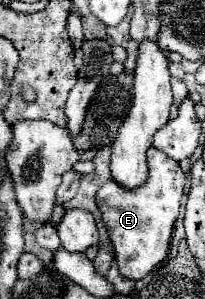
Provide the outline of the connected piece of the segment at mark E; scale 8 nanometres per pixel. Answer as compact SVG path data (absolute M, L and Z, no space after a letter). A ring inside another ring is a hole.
M151 147L147 151L149 179L137 187L137 191L125 191L121 183L109 179L97 191L97 209L101 211L103 225L109 233L109 241L115 251L119 271L127 279L143 279L155 265L167 259L169 241L179 217L179 205L185 189L185 175L177 161Z

